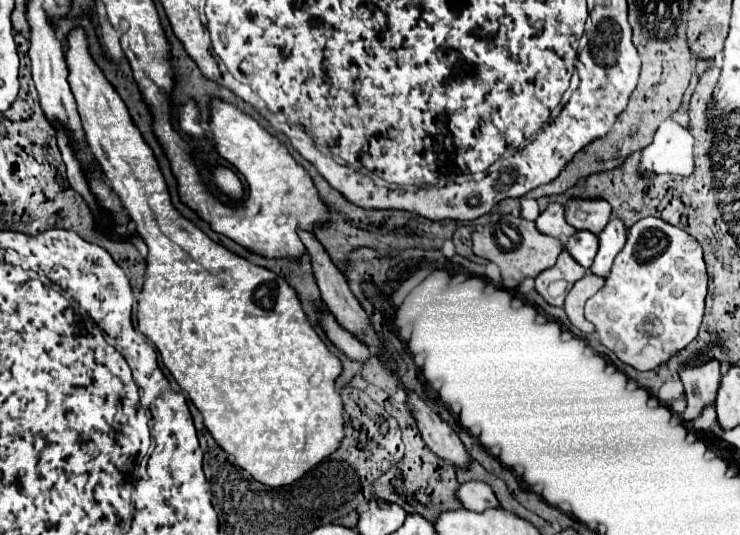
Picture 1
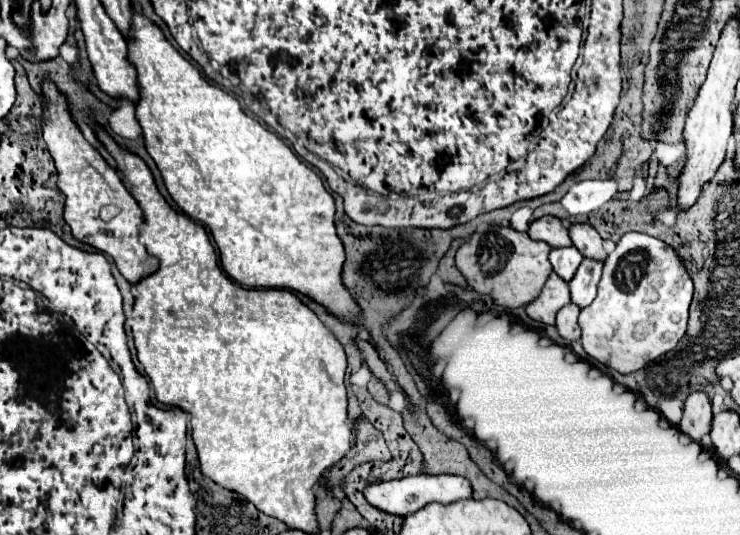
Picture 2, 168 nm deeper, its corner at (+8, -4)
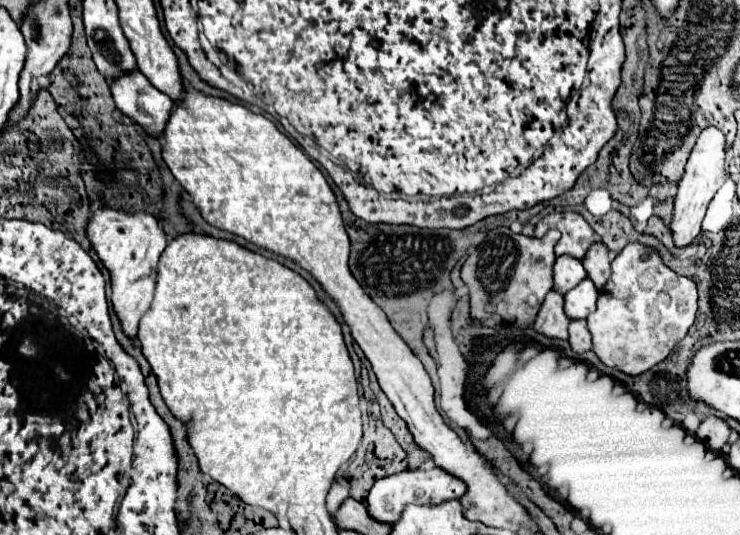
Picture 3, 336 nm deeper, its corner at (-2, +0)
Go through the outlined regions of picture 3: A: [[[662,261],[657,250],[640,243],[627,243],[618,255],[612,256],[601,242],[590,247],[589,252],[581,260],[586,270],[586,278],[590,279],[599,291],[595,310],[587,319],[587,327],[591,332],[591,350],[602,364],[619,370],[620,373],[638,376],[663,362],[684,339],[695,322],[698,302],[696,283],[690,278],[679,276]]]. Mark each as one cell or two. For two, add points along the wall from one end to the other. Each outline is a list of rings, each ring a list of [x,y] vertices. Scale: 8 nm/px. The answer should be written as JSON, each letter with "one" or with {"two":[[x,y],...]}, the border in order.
{"A":{"two":[[612,256],[610,259],[610,274],[600,291]]}}

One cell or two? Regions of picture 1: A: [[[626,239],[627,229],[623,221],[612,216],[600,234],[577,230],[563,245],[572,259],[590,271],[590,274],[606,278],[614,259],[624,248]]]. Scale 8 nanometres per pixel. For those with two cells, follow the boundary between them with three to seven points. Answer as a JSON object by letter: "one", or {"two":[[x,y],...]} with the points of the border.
{"A":{"two":[[597,235],[597,252],[587,269]]}}

